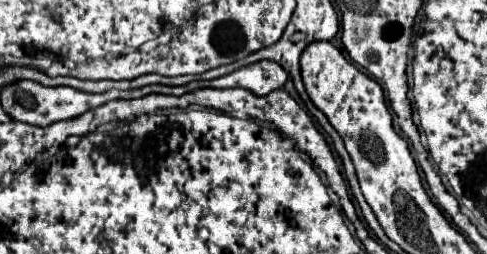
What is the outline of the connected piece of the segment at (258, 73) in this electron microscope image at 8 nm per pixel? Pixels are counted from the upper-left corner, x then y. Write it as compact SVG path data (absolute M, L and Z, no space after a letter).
M261 60L257 64L239 68L227 76L215 78L215 80L199 80L185 86L187 92L199 90L199 88L245 88L253 92L255 96L267 96L273 90L283 88L287 82L287 72L271 60Z

